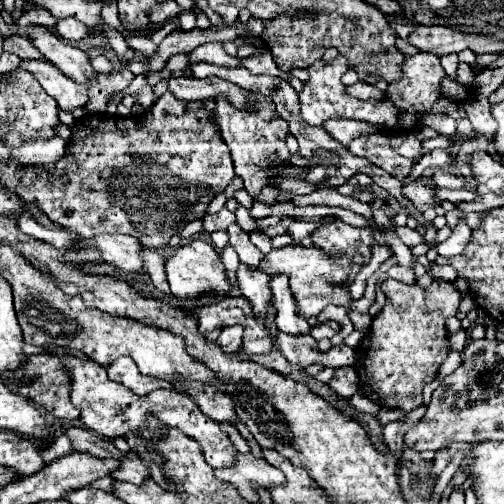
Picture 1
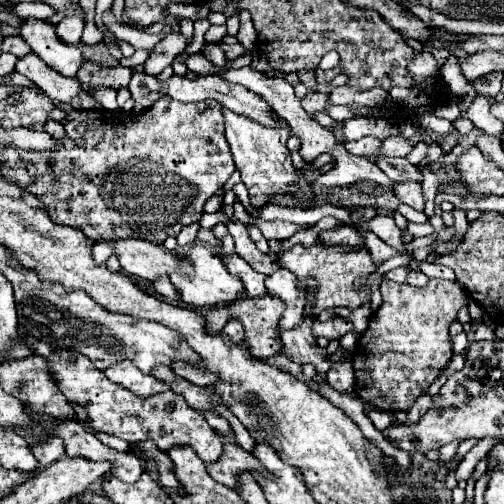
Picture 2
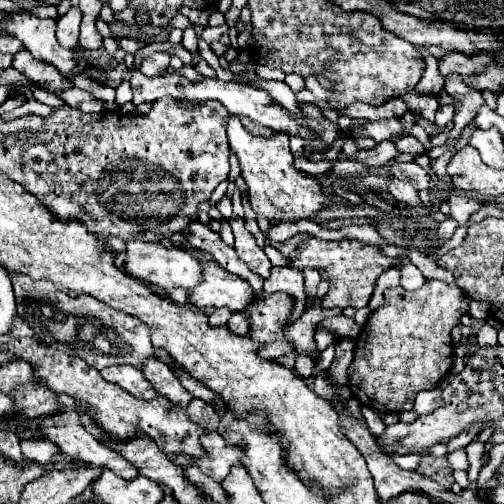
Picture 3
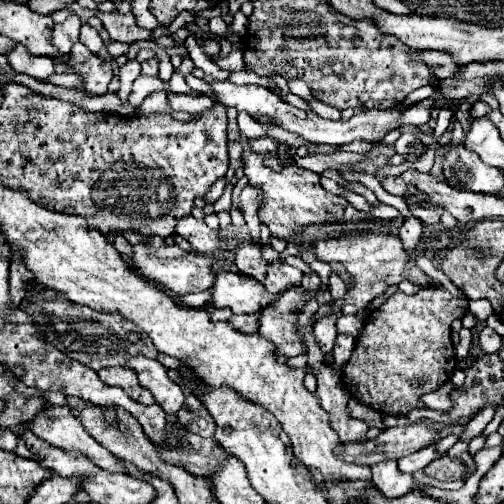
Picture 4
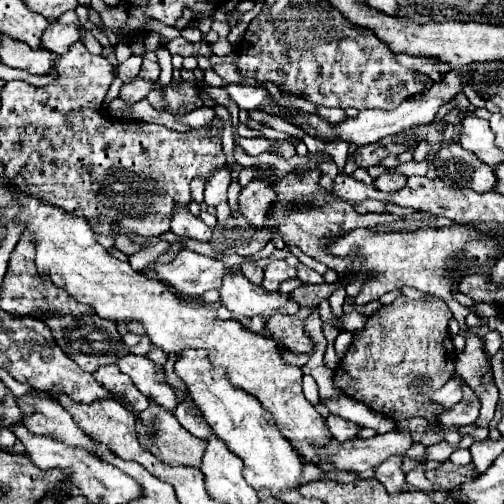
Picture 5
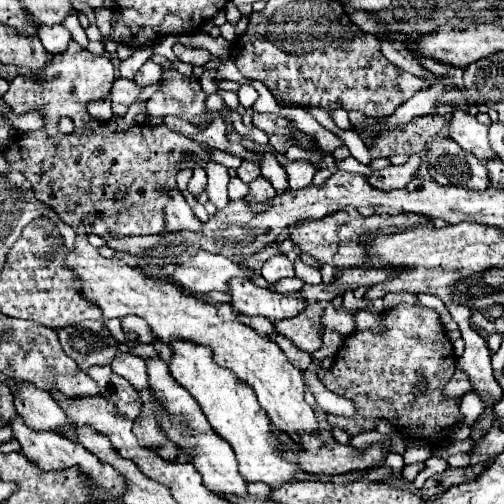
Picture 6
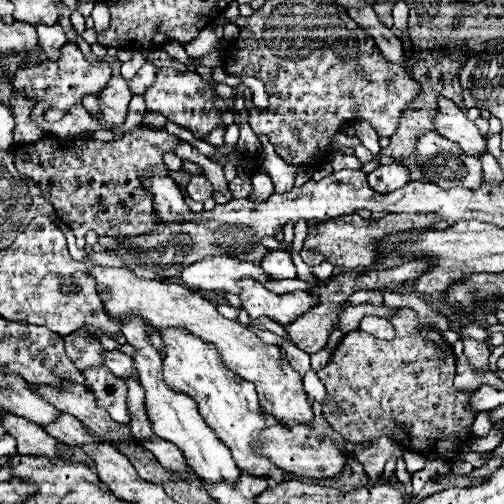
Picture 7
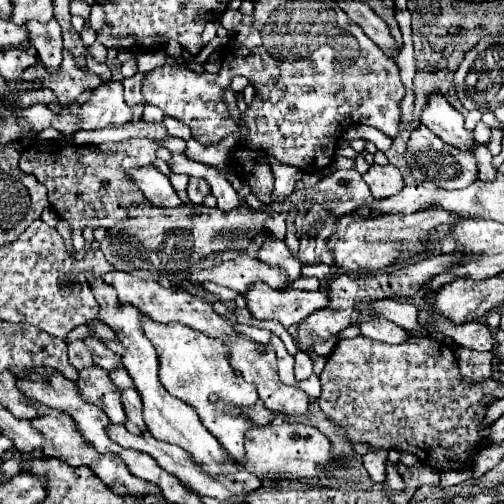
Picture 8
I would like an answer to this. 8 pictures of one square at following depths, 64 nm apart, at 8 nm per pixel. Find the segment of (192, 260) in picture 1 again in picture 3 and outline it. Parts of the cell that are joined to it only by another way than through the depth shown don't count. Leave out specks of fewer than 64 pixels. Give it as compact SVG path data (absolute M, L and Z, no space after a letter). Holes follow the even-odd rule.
M202 262L204 282L192 290L192 302L198 308L230 308L232 312L242 312L248 308L248 300L256 298L256 292L248 288L248 282L228 270L220 268L216 262Z

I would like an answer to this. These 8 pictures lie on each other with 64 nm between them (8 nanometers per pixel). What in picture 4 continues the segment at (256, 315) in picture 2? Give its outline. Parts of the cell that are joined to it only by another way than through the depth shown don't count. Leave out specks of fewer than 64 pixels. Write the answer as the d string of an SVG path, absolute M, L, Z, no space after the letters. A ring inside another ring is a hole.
M292 288L278 294L278 302L260 312L258 334L272 340L278 356L298 356L308 348L298 332L298 314L308 302L304 288Z

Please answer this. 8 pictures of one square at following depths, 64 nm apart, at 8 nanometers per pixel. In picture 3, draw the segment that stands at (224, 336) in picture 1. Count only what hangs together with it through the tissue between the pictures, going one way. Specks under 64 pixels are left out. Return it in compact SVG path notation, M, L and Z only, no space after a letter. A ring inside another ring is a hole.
M244 312L240 314L232 314L232 318L226 324L234 334L238 336L248 336L248 316L244 316Z

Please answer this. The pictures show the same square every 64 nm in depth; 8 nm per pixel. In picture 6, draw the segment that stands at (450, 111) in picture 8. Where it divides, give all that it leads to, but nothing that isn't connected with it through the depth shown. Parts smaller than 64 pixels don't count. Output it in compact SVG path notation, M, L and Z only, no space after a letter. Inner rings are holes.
M454 108L448 126L448 138L458 142L466 152L472 152L482 162L496 158L494 150L488 144L488 128L480 124L474 116L460 108Z

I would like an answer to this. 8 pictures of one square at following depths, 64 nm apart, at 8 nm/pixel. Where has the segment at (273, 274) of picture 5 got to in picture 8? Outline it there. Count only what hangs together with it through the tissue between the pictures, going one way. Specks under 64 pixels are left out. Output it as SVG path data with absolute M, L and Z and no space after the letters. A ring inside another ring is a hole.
M264 228L264 234L270 236L270 242L264 242L260 252L258 252L258 258L262 262L266 262L268 266L276 266L276 268L282 268L284 272L288 272L288 276L292 280L300 278L300 268L302 268L302 262L298 256L294 256L290 252L290 248L286 246L284 240L276 240L272 232L268 232Z

